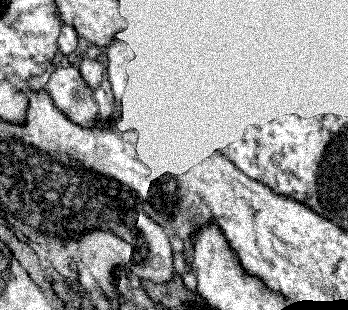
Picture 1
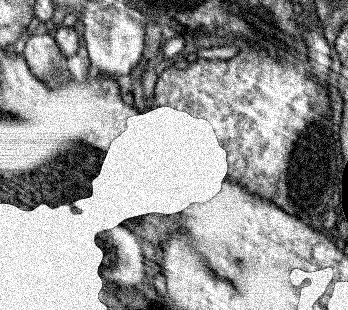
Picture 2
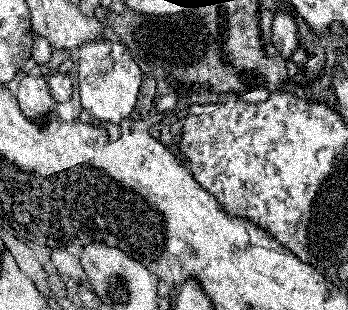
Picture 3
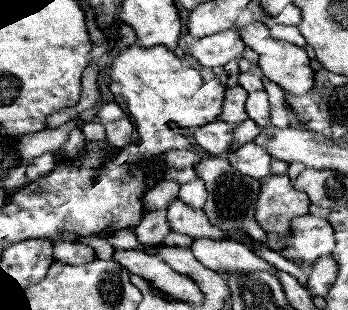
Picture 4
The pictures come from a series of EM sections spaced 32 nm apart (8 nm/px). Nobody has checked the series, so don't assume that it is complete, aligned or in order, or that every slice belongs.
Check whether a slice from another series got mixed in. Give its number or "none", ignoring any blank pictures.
4

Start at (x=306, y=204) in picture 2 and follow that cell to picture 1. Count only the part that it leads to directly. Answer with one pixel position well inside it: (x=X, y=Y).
(x=299, y=126)

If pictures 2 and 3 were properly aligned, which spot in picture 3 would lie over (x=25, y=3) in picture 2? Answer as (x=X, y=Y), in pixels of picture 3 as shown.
(x=22, y=45)

